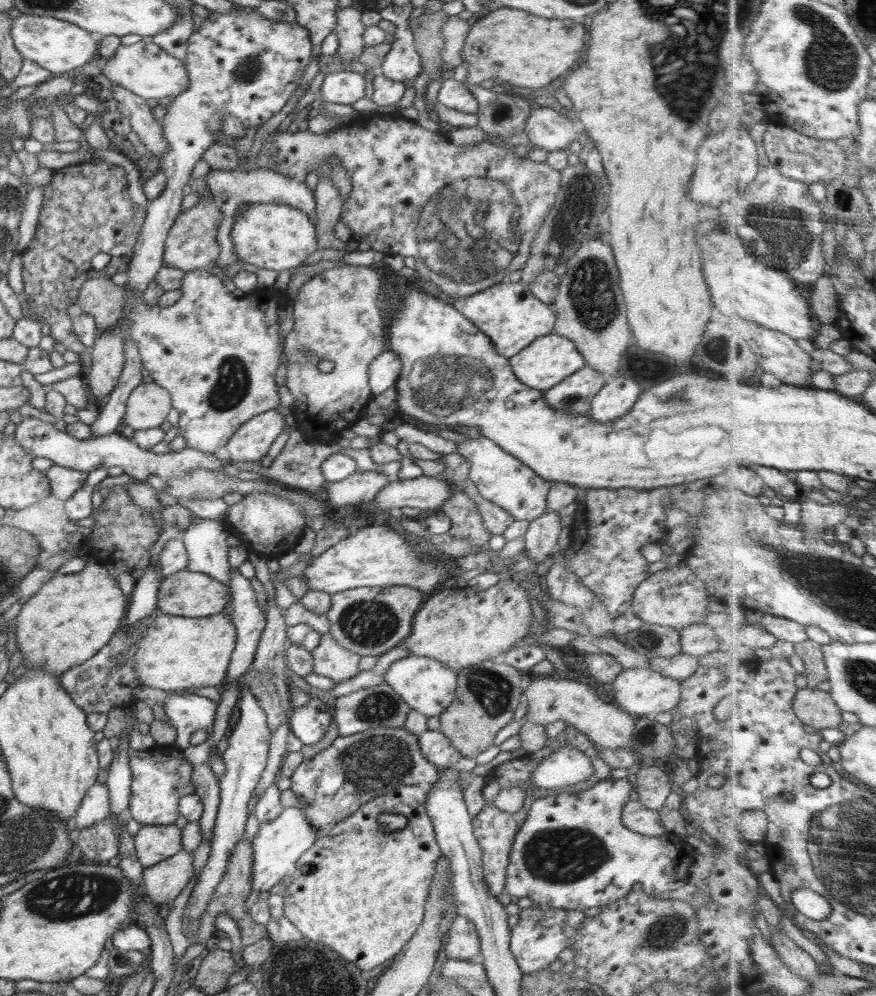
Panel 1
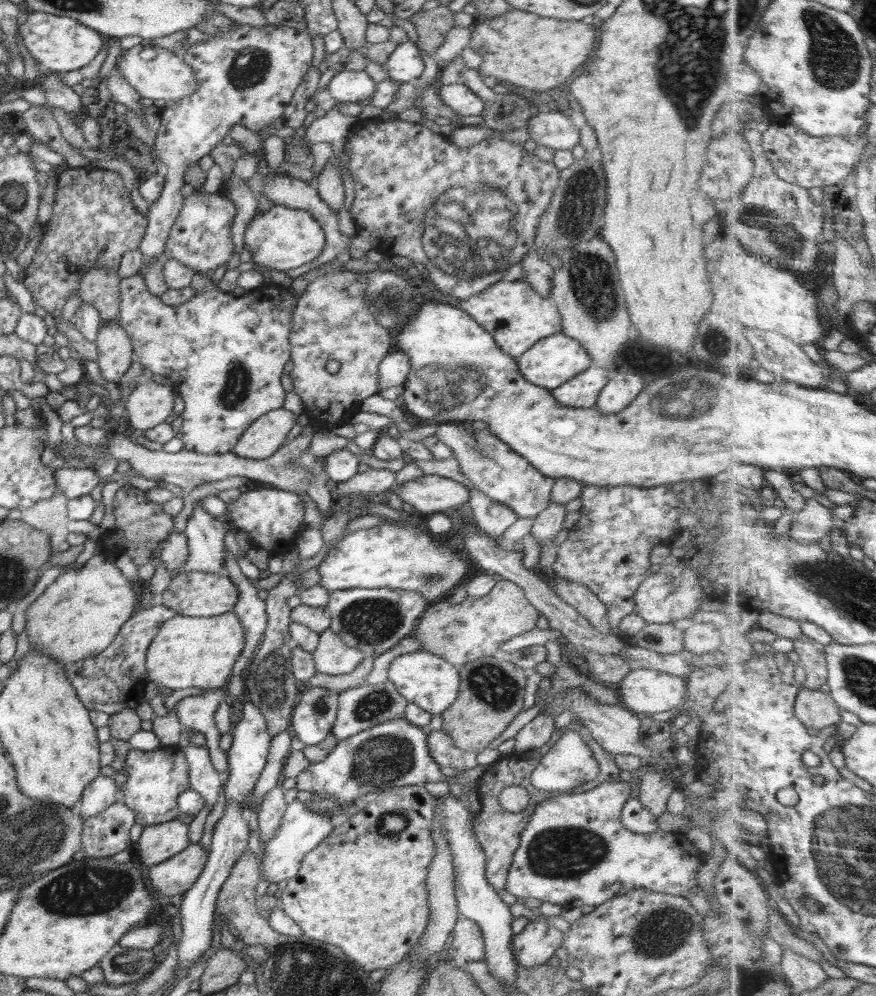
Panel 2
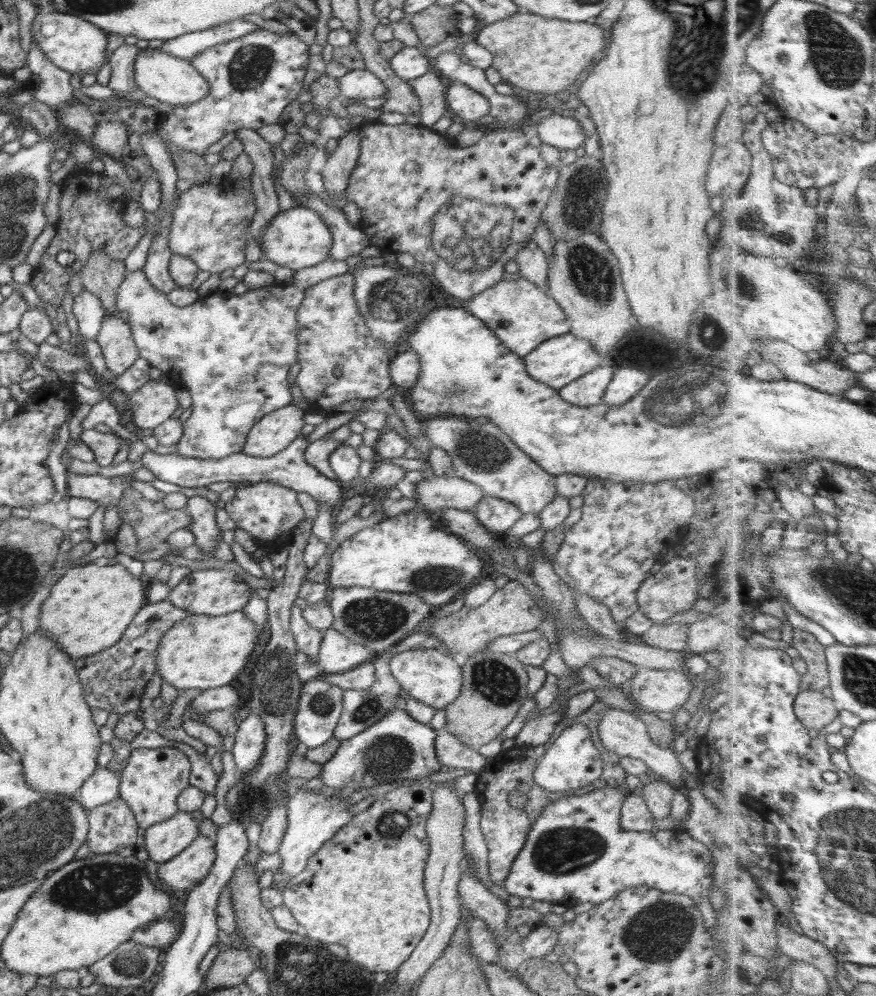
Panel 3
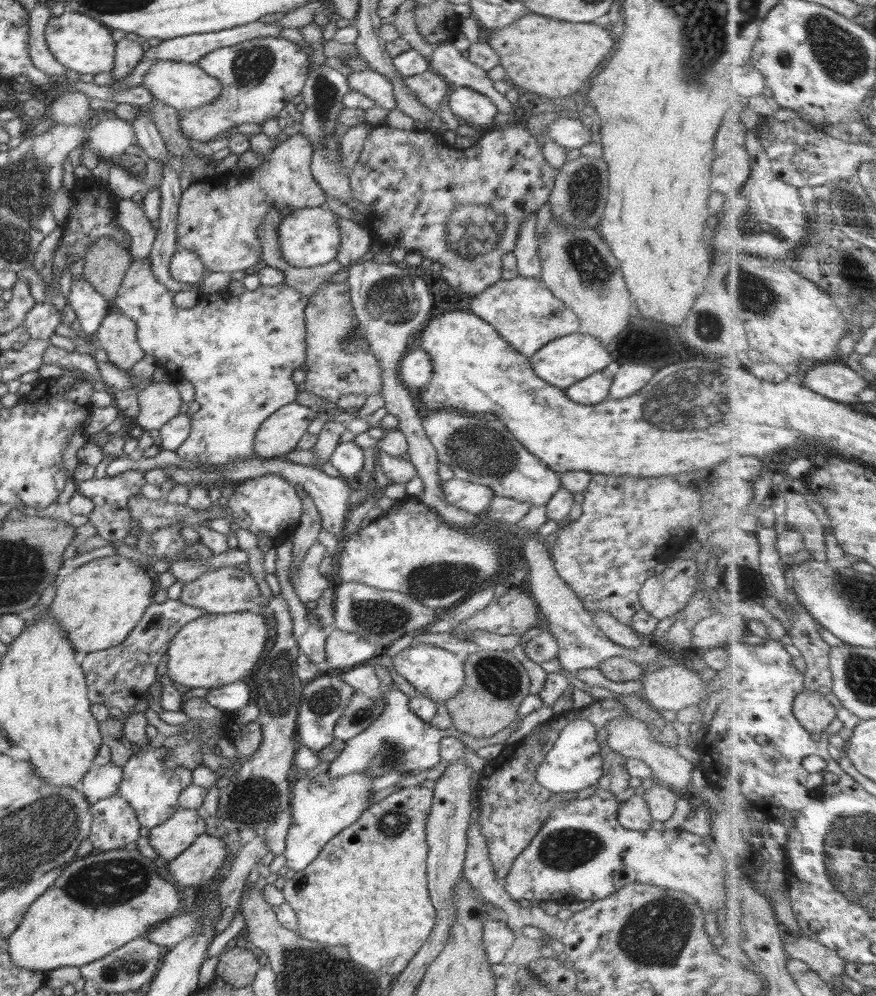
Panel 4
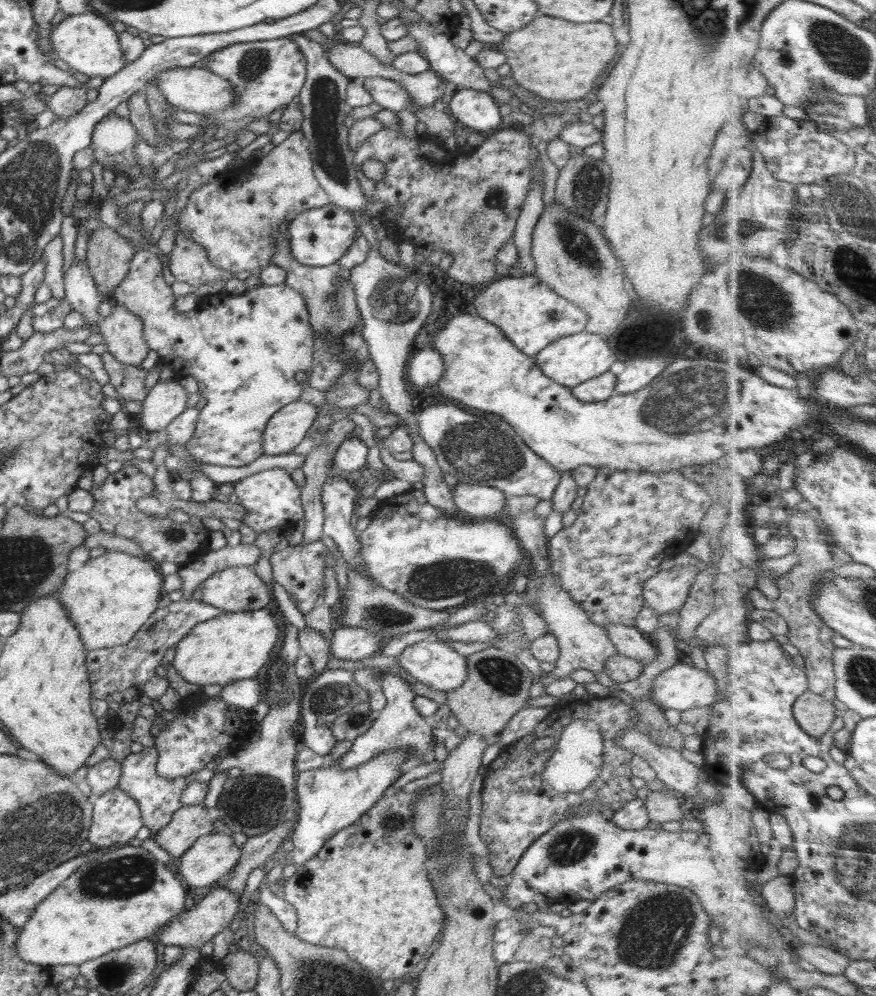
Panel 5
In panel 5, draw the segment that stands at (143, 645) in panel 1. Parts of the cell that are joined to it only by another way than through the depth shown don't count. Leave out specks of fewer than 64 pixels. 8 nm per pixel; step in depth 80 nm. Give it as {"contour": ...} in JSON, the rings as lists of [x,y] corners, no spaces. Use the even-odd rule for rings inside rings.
{"contour":[[[268,608],[222,613],[216,618],[201,622],[175,644],[175,655],[172,660],[174,668],[186,682],[196,683],[200,688],[206,688],[208,684],[224,686],[234,681],[257,676],[258,671],[269,661],[274,644],[280,640],[280,626],[274,619],[273,612]]]}

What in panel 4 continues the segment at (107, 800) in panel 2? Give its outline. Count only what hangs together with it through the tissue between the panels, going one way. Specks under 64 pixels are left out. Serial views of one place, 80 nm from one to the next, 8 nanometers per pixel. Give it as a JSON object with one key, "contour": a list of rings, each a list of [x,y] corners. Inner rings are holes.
{"contour":[[[112,763],[106,765],[93,764],[90,771],[82,778],[79,791],[90,804],[96,804],[98,800],[118,794],[122,776],[122,768]]]}

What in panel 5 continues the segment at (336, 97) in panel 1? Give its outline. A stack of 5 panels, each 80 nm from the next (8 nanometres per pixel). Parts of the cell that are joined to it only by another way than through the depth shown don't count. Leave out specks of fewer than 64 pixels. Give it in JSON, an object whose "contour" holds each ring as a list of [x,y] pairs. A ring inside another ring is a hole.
{"contour":[[[379,76],[362,77],[366,92],[372,95],[373,101],[377,102],[386,110],[398,112],[408,109],[411,105],[411,95],[407,90],[393,80]]]}

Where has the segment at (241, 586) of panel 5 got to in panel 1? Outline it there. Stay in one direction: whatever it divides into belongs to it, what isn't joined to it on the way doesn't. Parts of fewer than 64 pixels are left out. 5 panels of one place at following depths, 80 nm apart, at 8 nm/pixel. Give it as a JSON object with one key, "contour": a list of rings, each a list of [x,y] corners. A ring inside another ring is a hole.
{"contour":[[[187,568],[174,574],[166,575],[159,585],[157,610],[164,615],[190,618],[207,617],[222,612],[231,602],[230,586],[218,582],[207,574],[190,571]]]}

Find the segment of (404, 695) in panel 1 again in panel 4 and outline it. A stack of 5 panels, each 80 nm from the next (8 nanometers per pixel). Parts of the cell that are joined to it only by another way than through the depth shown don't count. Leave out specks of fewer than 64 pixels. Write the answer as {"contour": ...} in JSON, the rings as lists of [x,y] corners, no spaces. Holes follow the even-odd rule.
{"contour":[[[417,644],[398,651],[391,659],[396,672],[408,680],[420,695],[426,696],[436,704],[445,704],[464,686],[464,663],[449,650],[429,644]]]}

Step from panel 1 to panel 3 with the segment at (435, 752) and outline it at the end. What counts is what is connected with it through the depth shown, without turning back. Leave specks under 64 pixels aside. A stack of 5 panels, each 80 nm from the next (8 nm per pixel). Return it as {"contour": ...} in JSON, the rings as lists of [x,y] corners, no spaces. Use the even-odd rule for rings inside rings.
{"contour":[[[440,729],[436,736],[436,757],[440,765],[452,767],[458,772],[479,772],[486,765],[486,758],[478,751],[471,749],[452,735],[449,729]]]}

